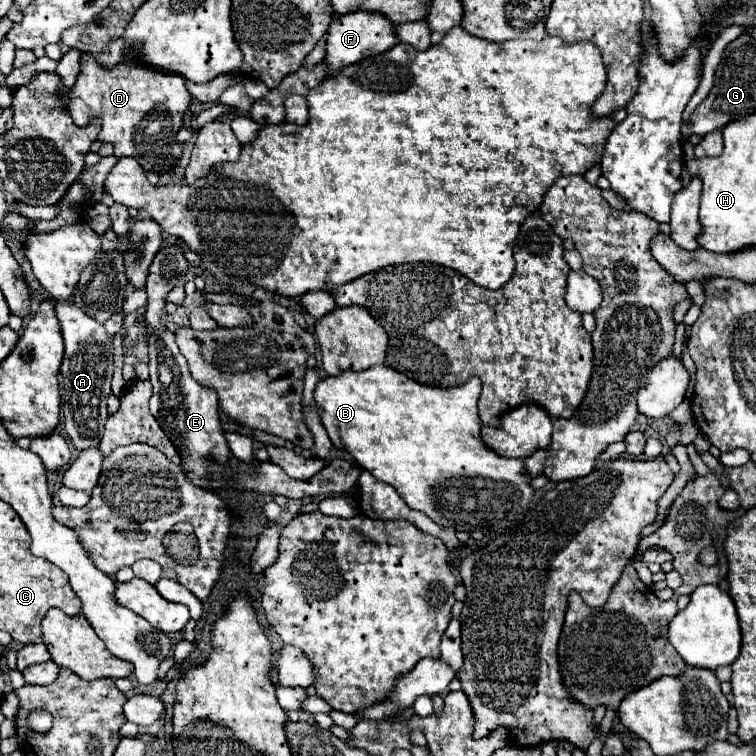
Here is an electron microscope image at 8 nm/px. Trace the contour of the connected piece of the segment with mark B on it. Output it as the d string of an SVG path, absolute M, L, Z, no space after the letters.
M386 364L362 372L326 376L314 390L314 402L332 444L338 450L348 450L352 460L376 480L394 486L398 496L402 496L412 510L418 510L436 524L448 528L490 532L506 528L510 522L518 520L518 516L526 512L534 490L530 488L530 476L522 472L524 460L502 458L482 444L478 398L478 378L470 378L466 384L454 388L432 388L418 384Z

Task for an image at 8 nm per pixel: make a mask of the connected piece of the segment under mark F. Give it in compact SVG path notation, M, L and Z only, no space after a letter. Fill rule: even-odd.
M350 12L350 16L334 18L328 28L328 34L326 34L326 56L324 56L326 78L334 76L334 72L340 72L342 68L346 68L350 64L356 64L358 60L364 60L368 56L390 50L392 46L396 46L396 42L398 40L394 40L394 24L390 24L390 20L386 20L378 14Z

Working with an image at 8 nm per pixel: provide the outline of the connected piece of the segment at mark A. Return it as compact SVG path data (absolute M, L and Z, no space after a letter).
M58 302L56 304L58 322L62 328L66 354L62 360L62 414L64 414L64 428L78 450L92 448L98 444L104 424L106 424L106 400L110 396L110 382L114 372L114 348L112 336L108 336L106 328L90 318L84 310L76 304Z

